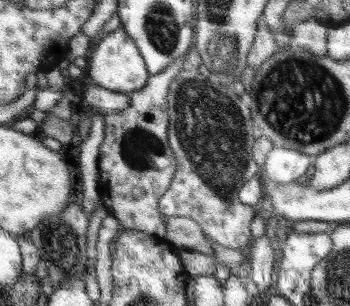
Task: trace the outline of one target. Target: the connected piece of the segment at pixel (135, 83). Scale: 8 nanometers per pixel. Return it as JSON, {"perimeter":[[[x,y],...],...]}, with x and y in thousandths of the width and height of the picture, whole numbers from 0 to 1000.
{"perimeter":[[[349,85],[306,108],[294,124],[277,124],[260,154],[260,170],[249,183],[249,193],[257,258],[286,284],[366,304],[406,294],[420,278],[423,232],[411,219],[406,176],[397,170],[383,131]]]}

